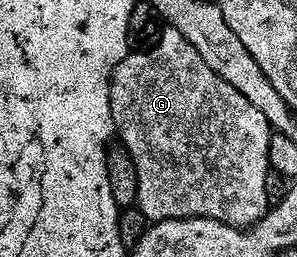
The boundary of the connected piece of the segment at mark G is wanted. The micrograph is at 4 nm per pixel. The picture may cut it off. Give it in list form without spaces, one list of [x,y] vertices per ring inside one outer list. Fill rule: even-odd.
[[[170,26],[164,27],[163,38],[158,44],[146,50],[132,51],[124,58],[121,66],[117,66],[114,78],[111,79],[111,109],[118,139],[123,139],[120,140],[122,147],[127,149],[127,153],[136,163],[137,178],[139,179],[137,207],[139,211],[147,215],[148,221],[220,220],[222,224],[246,230],[255,227],[266,218],[269,205],[265,182],[267,175],[272,172],[269,162],[269,142],[273,135],[271,123],[261,110],[257,110],[257,106],[253,106],[253,102],[249,102],[249,98],[245,98],[245,94],[241,94],[241,90],[229,86],[229,82],[225,82],[225,78],[213,74],[213,70],[209,70],[209,66],[205,66],[205,58],[201,58],[201,54],[197,54],[197,50],[193,50],[193,46],[189,46],[189,42],[185,42],[185,34],[181,34],[181,30]]]

